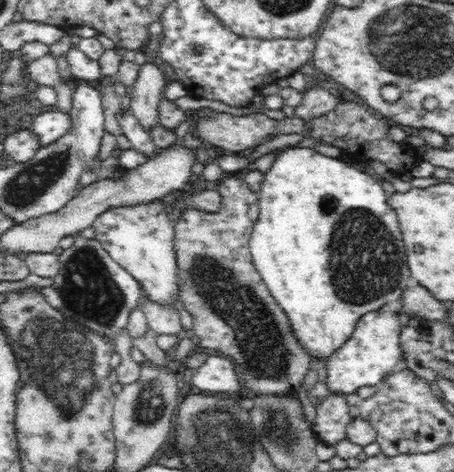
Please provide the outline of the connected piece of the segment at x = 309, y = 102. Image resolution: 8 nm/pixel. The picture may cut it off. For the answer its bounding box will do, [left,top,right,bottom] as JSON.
[295,83,340,122]

